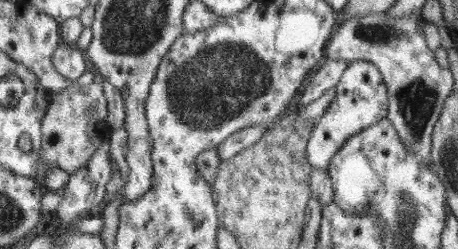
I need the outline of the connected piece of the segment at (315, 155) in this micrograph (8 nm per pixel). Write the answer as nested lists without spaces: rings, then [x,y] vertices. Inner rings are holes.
[[[365,59],[349,62],[341,81],[337,84],[335,97],[320,118],[315,119],[314,133],[307,147],[310,164],[318,170],[329,170],[335,154],[350,138],[370,129],[387,119],[390,114],[389,86],[386,85],[381,68]]]

